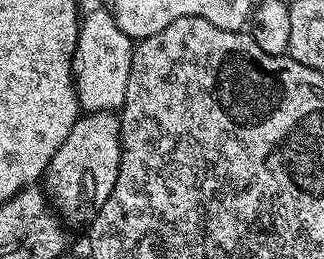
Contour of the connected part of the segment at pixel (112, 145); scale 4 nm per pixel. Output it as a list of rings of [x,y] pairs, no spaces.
[[[115,112],[81,115],[70,135],[66,135],[66,143],[54,151],[42,178],[51,204],[69,226],[87,226],[96,218],[98,211],[102,211],[102,203],[106,203],[106,199],[110,199],[110,191],[114,191],[121,159],[119,116]]]

